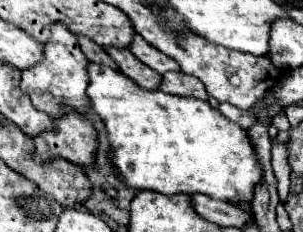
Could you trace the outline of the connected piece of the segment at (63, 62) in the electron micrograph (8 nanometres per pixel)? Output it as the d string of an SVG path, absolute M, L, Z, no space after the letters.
M56 23L54 27L51 27L51 33L56 36L56 45L46 43L42 63L22 71L20 89L26 95L30 95L32 105L38 111L48 113L50 117L60 117L60 115L64 115L66 107L80 109L80 107L86 107L90 103L90 99L86 95L86 87L88 87L88 81L90 81L88 79L88 59L82 53L80 45L78 45L78 39L70 33L65 25Z

